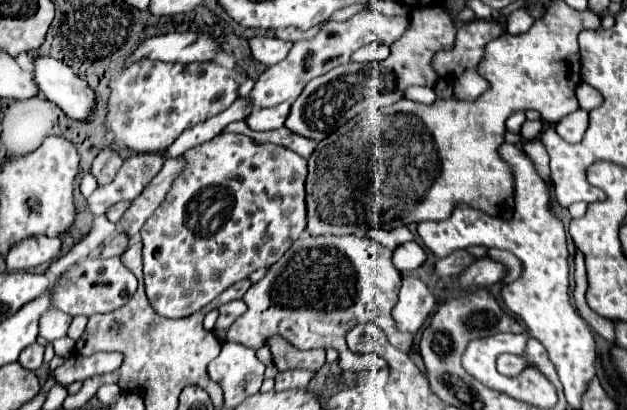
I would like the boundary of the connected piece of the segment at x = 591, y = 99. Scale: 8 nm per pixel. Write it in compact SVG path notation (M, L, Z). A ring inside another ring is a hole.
M581 82L581 84L577 86L575 96L577 96L579 108L583 108L583 110L587 110L587 112L593 110L593 108L597 108L597 106L603 102L599 90L595 90L593 86L589 86L589 84L585 84L585 82Z

